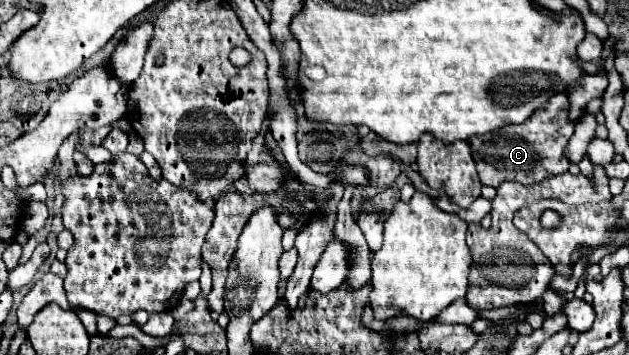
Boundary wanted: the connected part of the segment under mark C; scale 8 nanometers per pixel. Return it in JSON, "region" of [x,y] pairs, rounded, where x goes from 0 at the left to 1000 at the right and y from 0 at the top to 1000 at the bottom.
{"region":[[[882,265],[873,293],[866,293],[866,304],[857,304],[841,338],[835,338],[831,349],[822,355],[803,355],[793,361],[790,372],[771,377],[771,383],[755,383],[749,389],[749,417],[752,417],[752,451],[758,462],[758,485],[768,518],[787,524],[793,530],[797,513],[803,507],[819,507],[828,513],[831,524],[844,524],[844,518],[857,518],[876,496],[889,496],[895,485],[905,479],[905,445],[898,439],[898,417],[905,406],[905,389],[911,383],[911,366],[917,355],[921,338],[905,338],[905,276],[898,265]]]}

